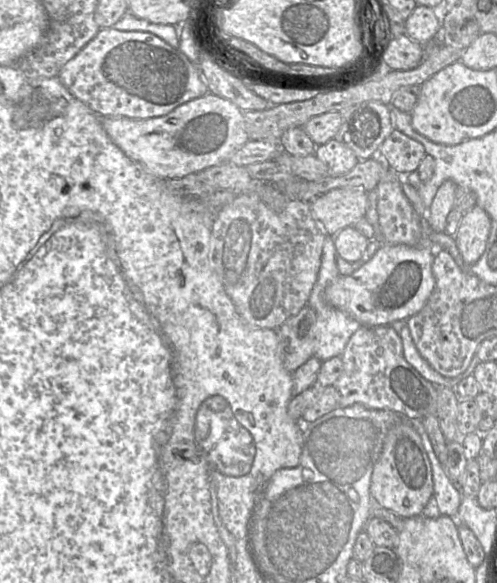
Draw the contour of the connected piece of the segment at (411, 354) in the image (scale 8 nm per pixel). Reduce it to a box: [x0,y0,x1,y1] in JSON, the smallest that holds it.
[391,320,481,392]

